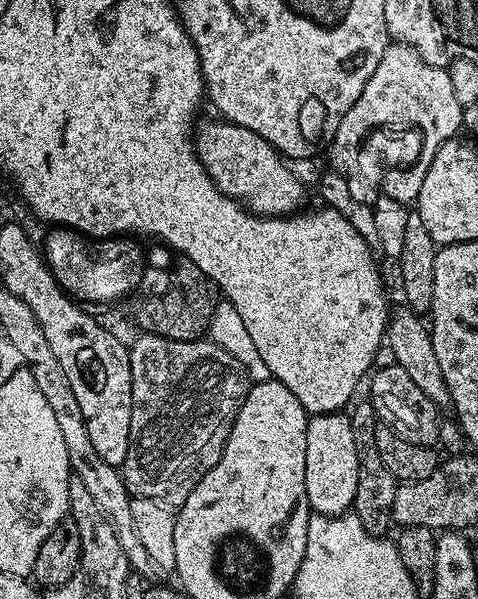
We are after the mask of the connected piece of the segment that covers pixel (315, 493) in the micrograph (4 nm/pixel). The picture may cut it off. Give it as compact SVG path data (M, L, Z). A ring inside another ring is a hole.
M344 411L309 416L307 426L307 470L305 493L309 507L316 515L344 516L352 509L359 486L361 453L351 430L351 422Z

